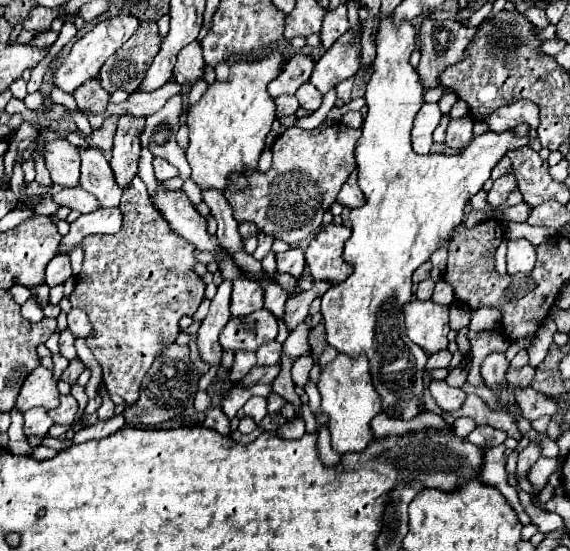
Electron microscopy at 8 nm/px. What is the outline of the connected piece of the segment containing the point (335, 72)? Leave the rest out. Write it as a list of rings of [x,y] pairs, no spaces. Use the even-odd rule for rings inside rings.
[[[349,29],[341,37],[341,41],[335,41],[335,45],[315,63],[309,83],[315,85],[321,95],[325,95],[343,79],[355,75],[355,71],[359,69],[359,47],[361,47],[361,33],[355,35]]]

